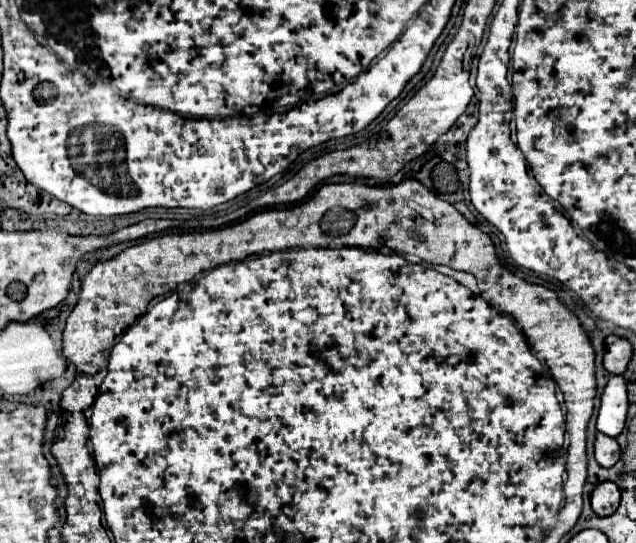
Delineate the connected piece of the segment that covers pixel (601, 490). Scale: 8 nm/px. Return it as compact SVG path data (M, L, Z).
M603 481L599 483L593 493L591 493L591 505L593 511L601 517L607 517L611 513L615 513L615 509L619 507L619 487L611 481Z

